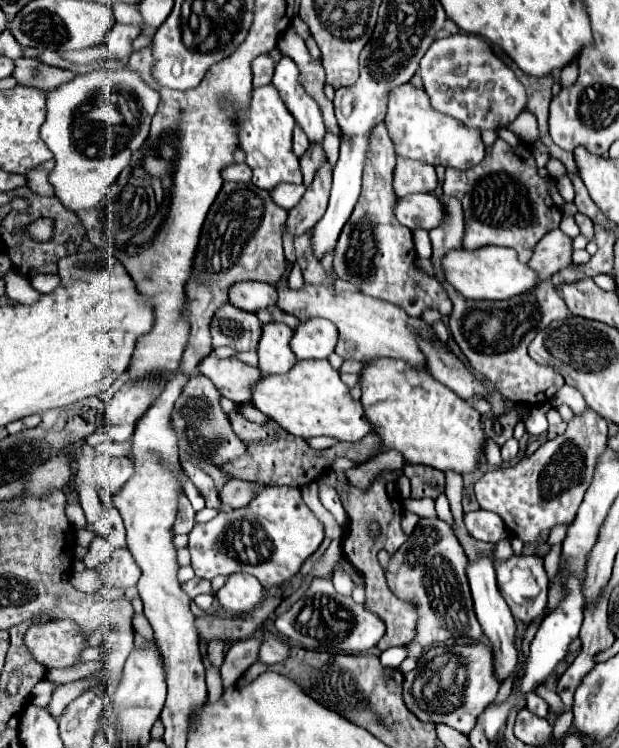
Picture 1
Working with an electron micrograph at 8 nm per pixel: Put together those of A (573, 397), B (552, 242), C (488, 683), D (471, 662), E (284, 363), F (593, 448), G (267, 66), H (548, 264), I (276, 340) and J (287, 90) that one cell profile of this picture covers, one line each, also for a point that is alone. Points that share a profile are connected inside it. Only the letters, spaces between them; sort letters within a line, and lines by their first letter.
A
B H
C D
E I
F
G
J

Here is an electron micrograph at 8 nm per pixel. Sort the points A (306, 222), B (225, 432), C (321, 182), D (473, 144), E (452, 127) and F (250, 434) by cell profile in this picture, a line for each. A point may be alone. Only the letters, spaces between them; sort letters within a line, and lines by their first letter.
A C
B
D E
F

